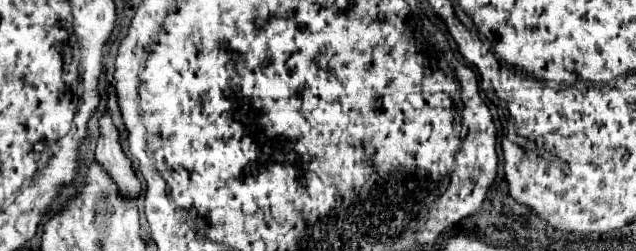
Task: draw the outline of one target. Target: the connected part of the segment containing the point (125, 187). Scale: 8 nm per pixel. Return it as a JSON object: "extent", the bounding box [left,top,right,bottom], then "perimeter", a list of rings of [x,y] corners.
{"extent":[96,114,140,200],"perimeter":[[[110,114],[100,116],[100,138],[96,148],[96,162],[110,174],[114,184],[118,186],[120,194],[130,200],[138,200],[140,196],[140,180],[136,178],[130,158],[122,152],[122,146],[118,142],[118,130],[112,124]]]}

